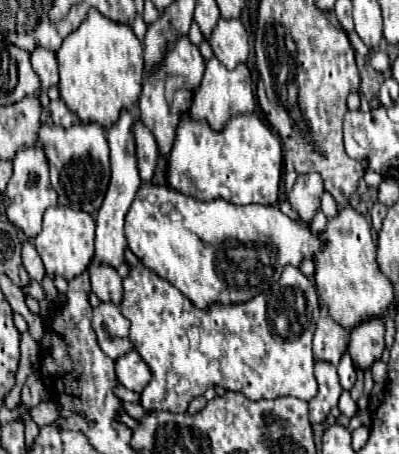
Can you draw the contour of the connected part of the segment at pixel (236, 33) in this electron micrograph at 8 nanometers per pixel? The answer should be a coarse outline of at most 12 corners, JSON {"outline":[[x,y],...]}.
{"outline":[[220,19],[208,39],[230,69],[248,59],[248,33],[240,19]]}

